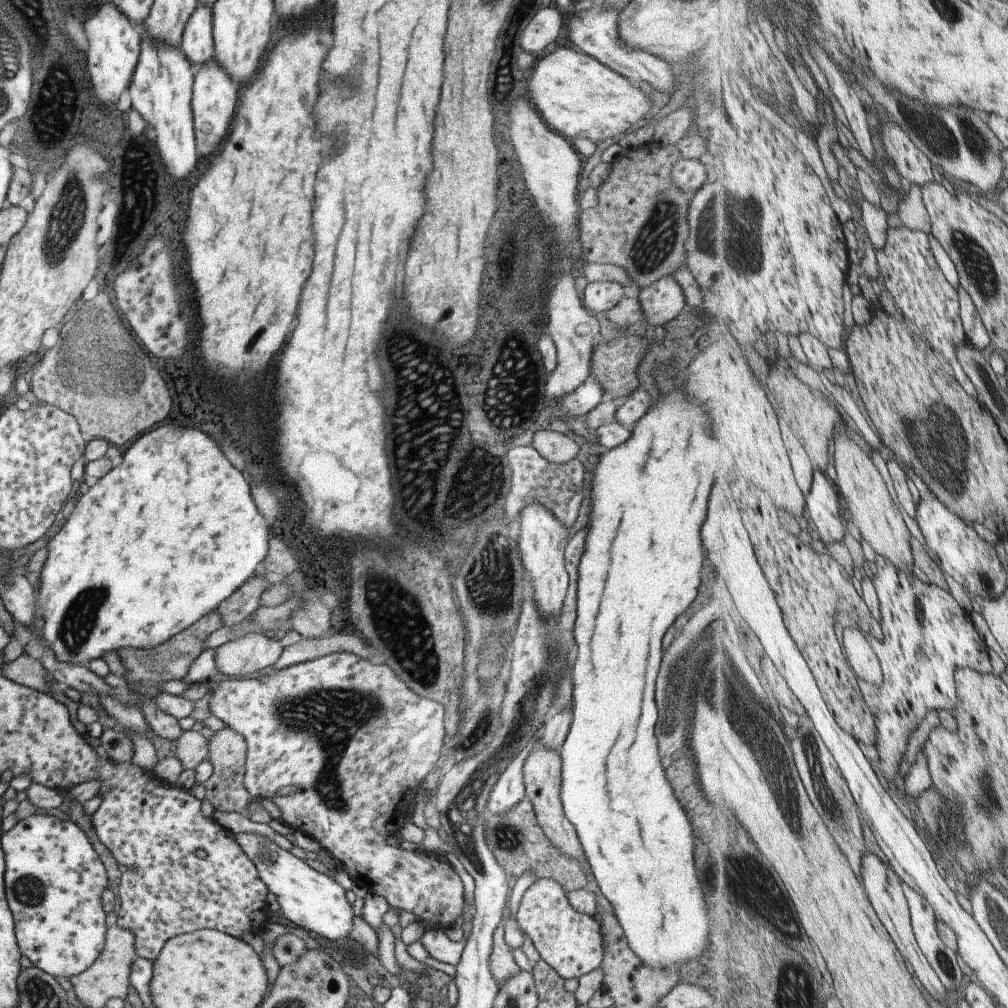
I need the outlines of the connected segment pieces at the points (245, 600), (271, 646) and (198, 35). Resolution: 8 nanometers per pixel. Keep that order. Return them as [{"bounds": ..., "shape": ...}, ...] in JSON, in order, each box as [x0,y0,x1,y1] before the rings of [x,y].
[{"bounds":[217,574,268,626],"shape":[[[257,574],[246,581],[232,596],[223,600],[217,608],[223,626],[234,626],[246,620],[258,607],[260,596],[268,586],[268,580]]]},{"bounds":[216,632,283,678],"shape":[[[248,632],[216,649],[216,668],[229,678],[247,678],[267,672],[278,662],[283,647],[270,635]]]},{"bounds":[180,2,213,70],"shape":[[[197,2],[197,7],[184,27],[180,48],[196,70],[213,59],[212,9]]]}]

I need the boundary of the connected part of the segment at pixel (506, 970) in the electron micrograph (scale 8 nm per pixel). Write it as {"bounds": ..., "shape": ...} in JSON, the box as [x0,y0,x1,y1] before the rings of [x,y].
{"bounds":[490,926,521,988],"shape":[[[502,926],[494,931],[492,952],[490,952],[490,968],[492,968],[492,976],[498,982],[498,988],[502,986],[502,982],[506,982],[508,978],[520,974],[521,969],[518,967],[512,955],[512,948],[508,946],[506,941],[506,931],[502,930]]]}

